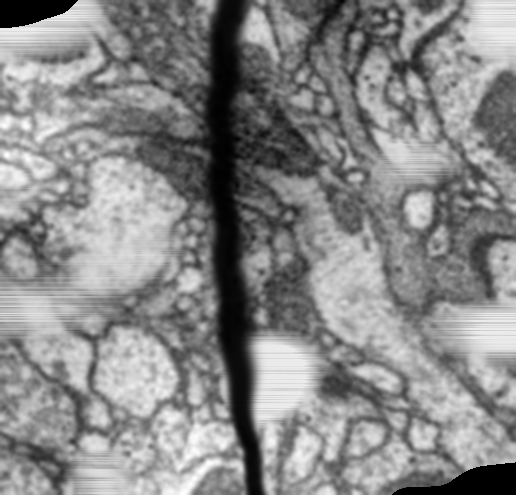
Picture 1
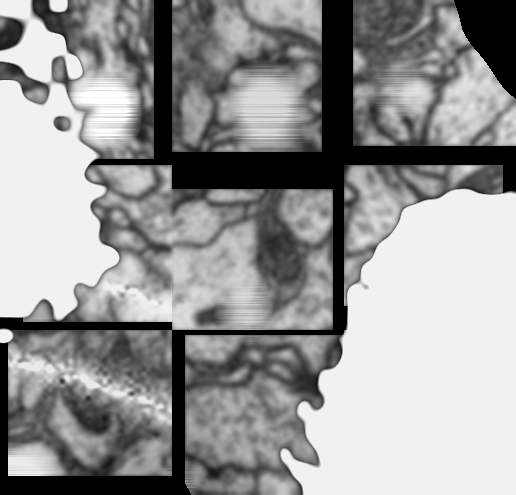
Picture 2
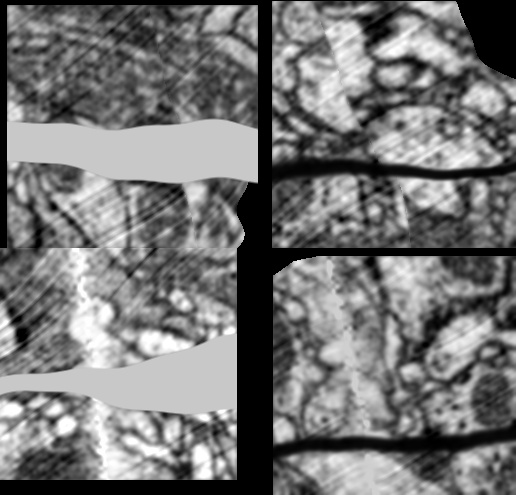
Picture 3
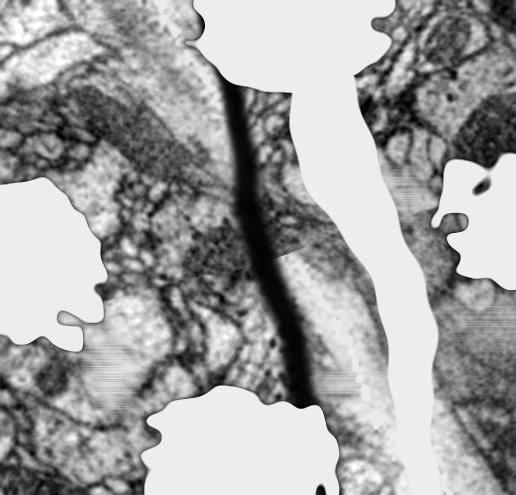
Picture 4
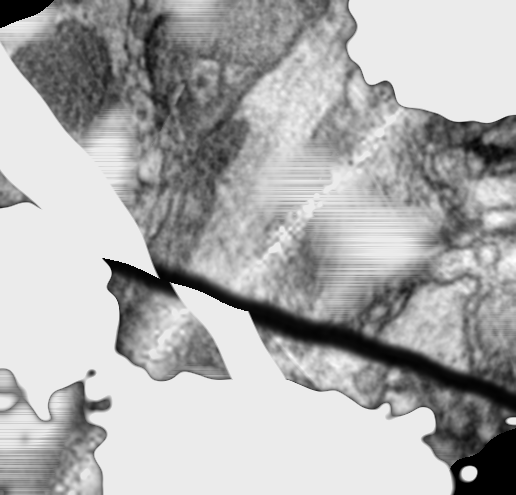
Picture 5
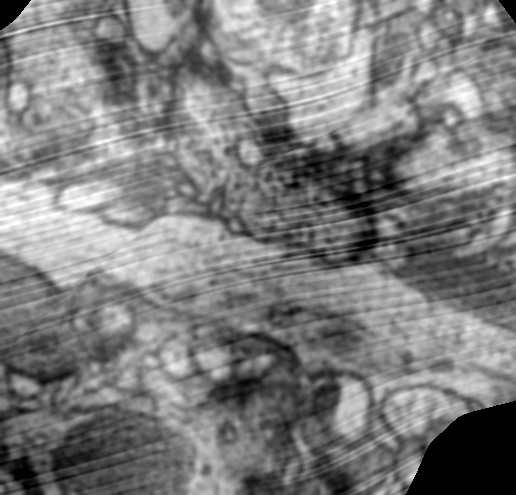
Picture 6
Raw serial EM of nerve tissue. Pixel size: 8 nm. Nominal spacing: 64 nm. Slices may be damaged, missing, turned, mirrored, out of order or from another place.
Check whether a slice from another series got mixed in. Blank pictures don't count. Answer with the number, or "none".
2

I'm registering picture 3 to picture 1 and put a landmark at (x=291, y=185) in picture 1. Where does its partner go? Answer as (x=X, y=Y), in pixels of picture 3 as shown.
(x=216, y=250)

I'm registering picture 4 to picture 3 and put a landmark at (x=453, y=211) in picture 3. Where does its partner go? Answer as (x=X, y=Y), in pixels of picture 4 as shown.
(x=99, y=137)

